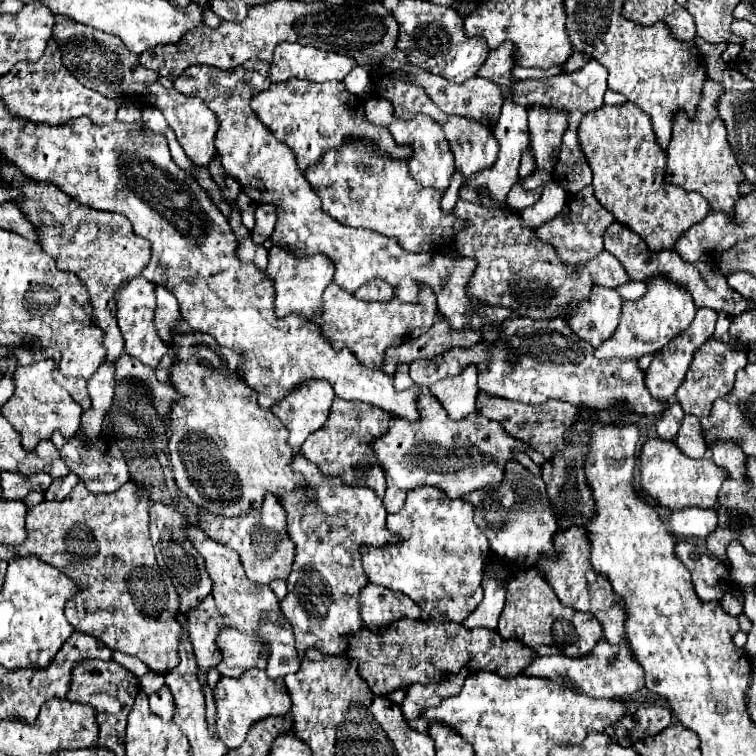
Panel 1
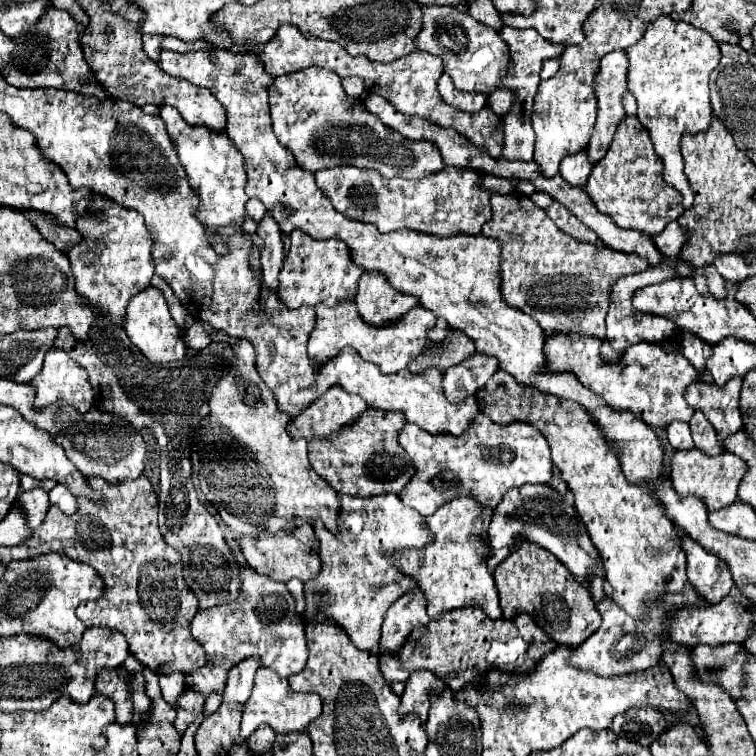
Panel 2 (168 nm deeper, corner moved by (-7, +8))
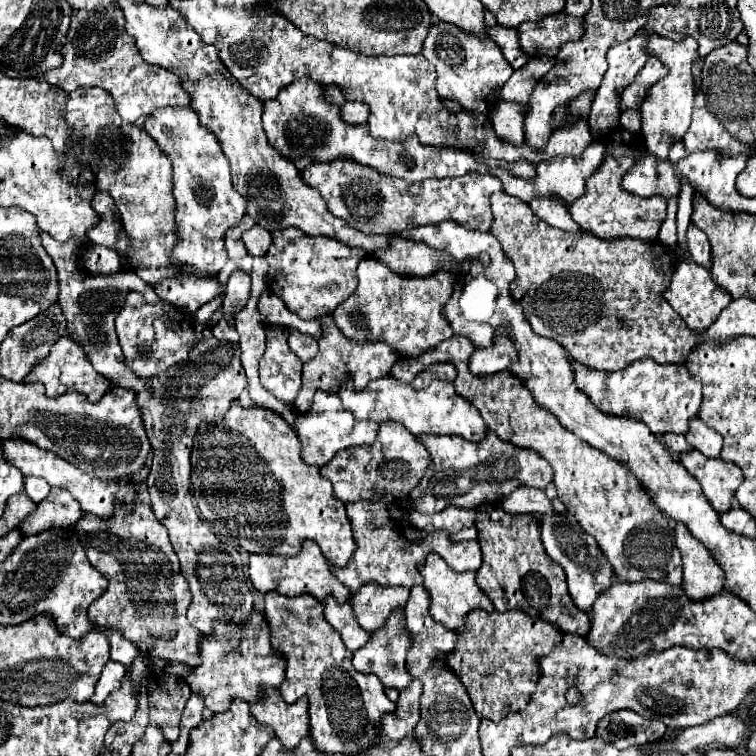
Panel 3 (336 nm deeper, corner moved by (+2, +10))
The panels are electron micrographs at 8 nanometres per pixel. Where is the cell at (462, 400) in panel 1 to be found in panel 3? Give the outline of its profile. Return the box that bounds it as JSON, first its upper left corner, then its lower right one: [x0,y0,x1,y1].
[468,331,516,375]

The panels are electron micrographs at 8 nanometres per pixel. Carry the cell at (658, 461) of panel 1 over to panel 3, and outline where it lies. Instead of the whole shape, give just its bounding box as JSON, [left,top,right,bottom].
[680,449,744,513]

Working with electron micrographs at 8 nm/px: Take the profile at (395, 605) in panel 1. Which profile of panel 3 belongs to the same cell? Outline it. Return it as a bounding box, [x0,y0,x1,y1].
[352,613,412,689]

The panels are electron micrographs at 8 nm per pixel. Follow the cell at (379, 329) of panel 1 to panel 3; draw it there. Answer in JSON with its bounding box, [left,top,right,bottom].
[294,313,402,411]

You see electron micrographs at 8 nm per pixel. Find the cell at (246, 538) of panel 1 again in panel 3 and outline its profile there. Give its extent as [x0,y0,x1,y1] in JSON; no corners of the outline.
[248,541,350,603]

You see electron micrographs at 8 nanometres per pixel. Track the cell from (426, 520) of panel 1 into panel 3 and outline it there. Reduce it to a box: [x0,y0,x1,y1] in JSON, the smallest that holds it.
[420,553,494,631]

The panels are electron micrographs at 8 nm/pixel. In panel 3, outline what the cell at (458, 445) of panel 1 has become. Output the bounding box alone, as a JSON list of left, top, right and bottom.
[408,431,552,513]

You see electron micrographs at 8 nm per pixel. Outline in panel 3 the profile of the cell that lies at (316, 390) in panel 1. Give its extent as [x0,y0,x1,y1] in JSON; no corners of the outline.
[296,389,378,465]

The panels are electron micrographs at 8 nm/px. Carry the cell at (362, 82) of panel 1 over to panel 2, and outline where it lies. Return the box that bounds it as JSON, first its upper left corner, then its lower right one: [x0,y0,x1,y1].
[343,77,365,97]

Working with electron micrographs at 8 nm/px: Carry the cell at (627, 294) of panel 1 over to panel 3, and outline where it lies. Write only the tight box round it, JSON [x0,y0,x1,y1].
[664,261,732,333]

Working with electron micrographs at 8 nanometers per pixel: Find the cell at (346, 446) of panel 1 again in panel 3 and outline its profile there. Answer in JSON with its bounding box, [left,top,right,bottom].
[320,421,430,503]

